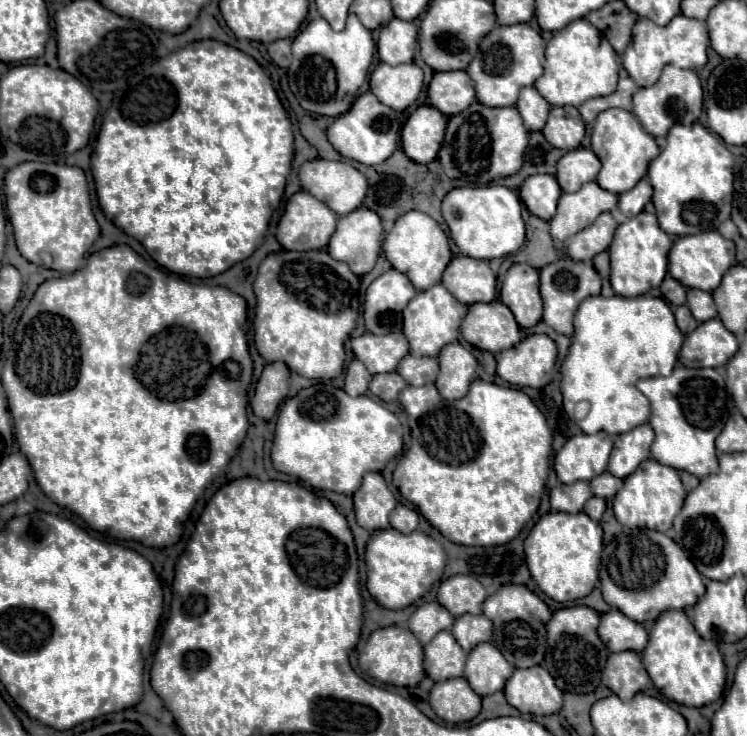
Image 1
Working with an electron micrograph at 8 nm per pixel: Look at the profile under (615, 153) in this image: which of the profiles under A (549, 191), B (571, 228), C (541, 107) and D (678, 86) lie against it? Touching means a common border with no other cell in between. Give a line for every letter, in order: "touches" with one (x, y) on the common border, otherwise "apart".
A: apart
B: touches (605, 189)
C: apart
D: touches (643, 127)

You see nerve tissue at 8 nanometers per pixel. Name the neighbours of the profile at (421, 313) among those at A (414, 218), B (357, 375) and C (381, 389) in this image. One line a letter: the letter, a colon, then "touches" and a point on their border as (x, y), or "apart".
A: touches (429, 287)
B: apart
C: apart

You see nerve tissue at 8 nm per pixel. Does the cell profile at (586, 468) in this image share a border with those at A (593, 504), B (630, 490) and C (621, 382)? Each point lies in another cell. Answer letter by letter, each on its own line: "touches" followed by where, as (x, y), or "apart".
A: apart
B: apart
C: touches (599, 431)

